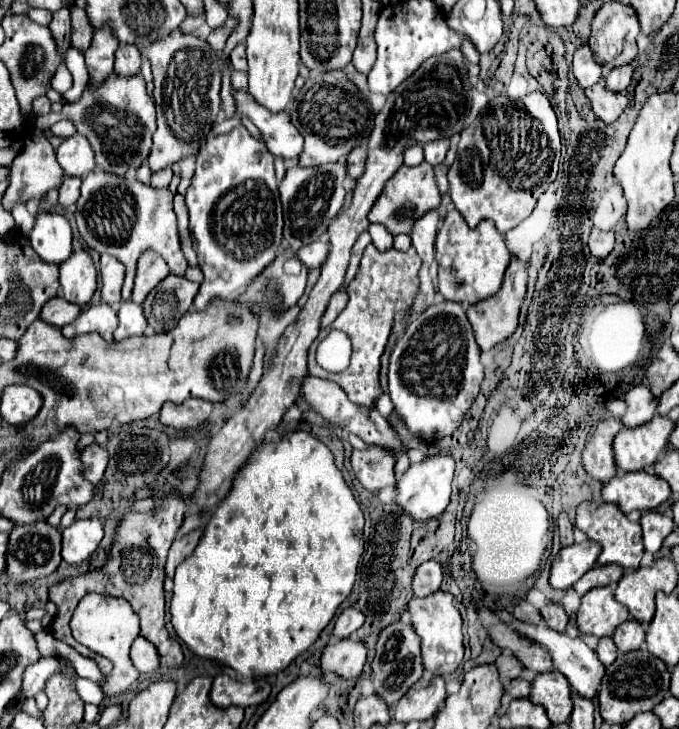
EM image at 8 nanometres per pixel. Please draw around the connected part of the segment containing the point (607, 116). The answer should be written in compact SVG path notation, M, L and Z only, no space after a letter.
M605 81L597 83L597 87L589 87L589 91L585 91L585 95L591 99L593 111L603 123L617 121L629 103L623 93L613 93L613 91L605 89Z

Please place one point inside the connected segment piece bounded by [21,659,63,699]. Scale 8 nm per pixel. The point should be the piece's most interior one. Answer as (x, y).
(36, 677)

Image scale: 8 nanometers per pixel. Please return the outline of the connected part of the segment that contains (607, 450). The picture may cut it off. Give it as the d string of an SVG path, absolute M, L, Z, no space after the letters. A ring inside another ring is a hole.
M607 419L599 423L581 453L583 469L601 483L607 483L617 473L611 443L613 443L613 437L619 433L619 429L621 429L619 419Z

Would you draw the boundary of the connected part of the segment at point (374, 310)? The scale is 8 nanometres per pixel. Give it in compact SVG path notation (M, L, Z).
M373 243L367 245L361 257L357 275L347 287L349 303L331 325L333 329L343 329L353 341L351 365L341 373L327 373L317 365L315 345L313 345L309 351L309 375L335 381L353 403L359 403L363 407L373 407L375 399L381 395L379 359L383 355L387 337L393 327L393 315L397 311L407 311L411 307L419 289L419 277L417 277L419 267L421 267L421 259L417 257L417 253L415 255L403 253L403 251L397 251L395 247L387 251L379 251Z

